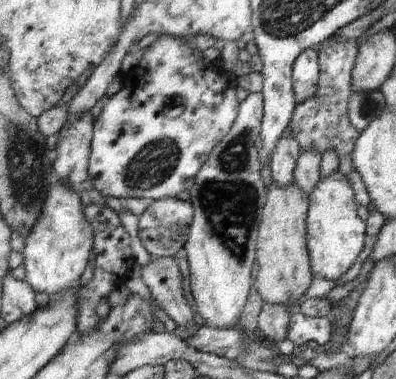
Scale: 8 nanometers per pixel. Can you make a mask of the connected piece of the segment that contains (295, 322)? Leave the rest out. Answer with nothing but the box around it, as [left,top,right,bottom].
[285,312,331,347]

